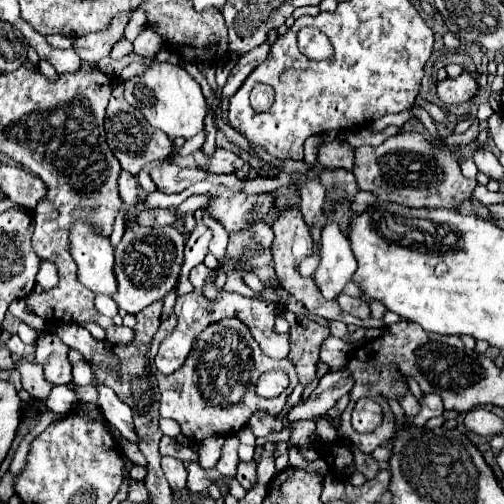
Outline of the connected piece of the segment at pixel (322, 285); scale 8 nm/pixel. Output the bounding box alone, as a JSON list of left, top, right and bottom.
[315,222,357,300]

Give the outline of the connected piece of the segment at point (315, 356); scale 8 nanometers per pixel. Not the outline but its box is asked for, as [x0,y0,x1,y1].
[287,318,331,386]

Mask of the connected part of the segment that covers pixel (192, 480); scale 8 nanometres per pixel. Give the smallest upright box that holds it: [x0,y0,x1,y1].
[187,462,232,494]

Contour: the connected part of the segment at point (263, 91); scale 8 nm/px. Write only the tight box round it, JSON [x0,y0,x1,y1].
[251,84,273,110]

